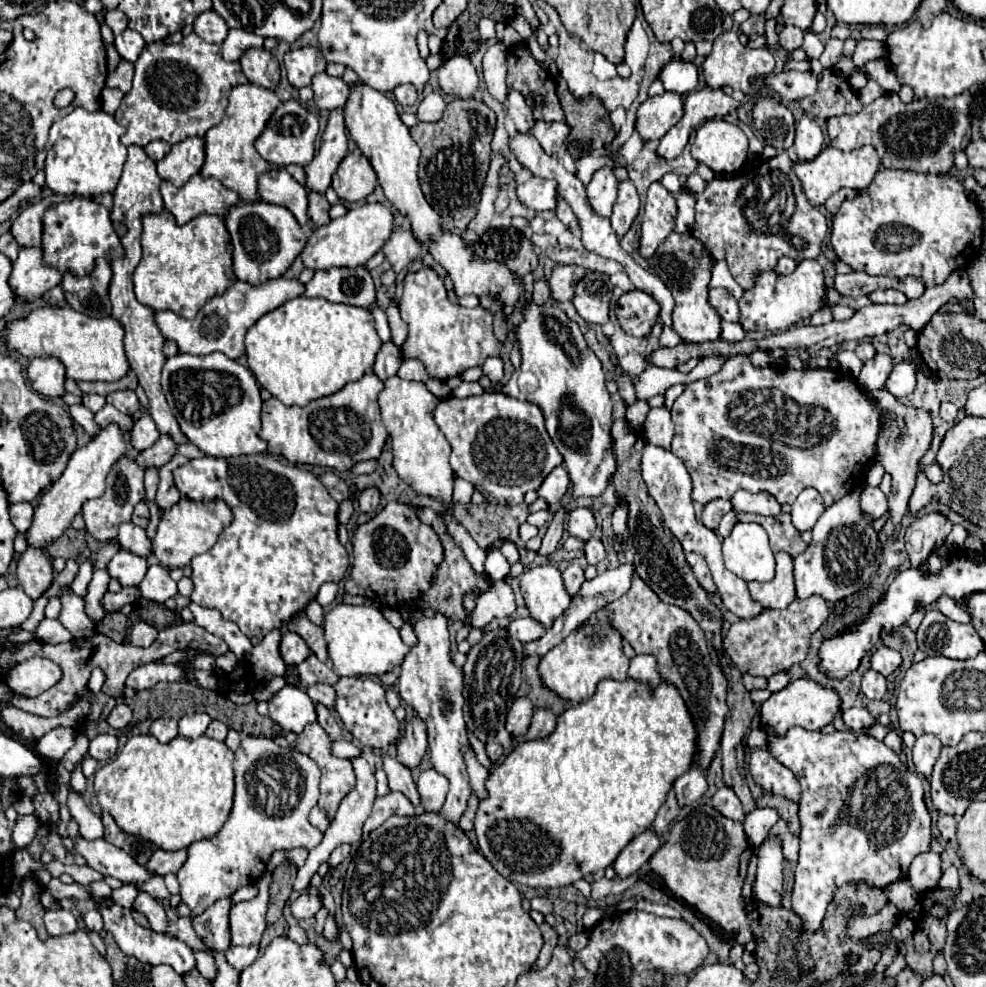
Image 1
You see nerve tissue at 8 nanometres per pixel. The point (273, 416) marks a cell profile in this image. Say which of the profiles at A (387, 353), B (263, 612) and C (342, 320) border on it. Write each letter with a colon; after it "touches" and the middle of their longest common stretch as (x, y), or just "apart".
A: touches (377, 375)
B: touches (274, 455)
C: touches (322, 396)

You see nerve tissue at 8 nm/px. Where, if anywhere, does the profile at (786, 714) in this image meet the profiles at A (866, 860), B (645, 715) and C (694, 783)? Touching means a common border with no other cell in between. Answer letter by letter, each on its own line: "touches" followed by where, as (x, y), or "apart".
A: touches (789, 729)
B: apart
C: apart

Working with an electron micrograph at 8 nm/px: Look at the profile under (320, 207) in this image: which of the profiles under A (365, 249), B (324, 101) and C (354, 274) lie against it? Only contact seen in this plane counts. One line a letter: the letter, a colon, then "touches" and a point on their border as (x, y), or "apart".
A: touches (321, 225)
B: apart
C: apart

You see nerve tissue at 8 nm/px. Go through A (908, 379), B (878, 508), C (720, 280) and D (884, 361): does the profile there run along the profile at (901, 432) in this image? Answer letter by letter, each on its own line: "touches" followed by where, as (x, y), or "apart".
A: touches (891, 393)
B: touches (887, 503)
C: apart
D: touches (874, 390)

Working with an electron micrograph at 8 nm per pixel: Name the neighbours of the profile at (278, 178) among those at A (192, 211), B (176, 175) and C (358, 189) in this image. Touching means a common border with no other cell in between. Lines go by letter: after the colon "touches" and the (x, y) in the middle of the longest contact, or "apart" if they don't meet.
A: apart
B: apart
C: apart

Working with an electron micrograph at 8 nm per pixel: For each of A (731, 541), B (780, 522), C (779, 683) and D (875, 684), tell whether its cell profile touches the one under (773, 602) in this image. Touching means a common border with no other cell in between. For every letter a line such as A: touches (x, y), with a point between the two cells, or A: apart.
A: touches (768, 580)
B: touches (785, 552)
C: apart
D: apart

